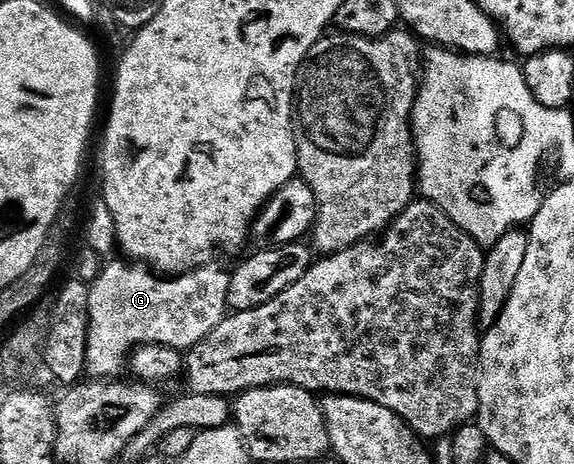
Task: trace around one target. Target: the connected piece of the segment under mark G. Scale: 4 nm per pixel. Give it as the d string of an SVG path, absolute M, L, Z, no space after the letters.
M120 260L111 262L88 286L88 337L84 372L93 379L120 378L126 372L127 358L138 346L161 345L178 351L193 349L207 335L211 335L211 331L215 331L215 327L219 327L227 315L225 293L229 289L230 274L224 273L219 266L205 263L180 275L158 275L140 263Z

